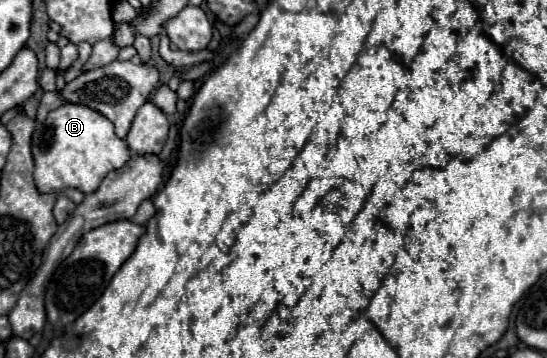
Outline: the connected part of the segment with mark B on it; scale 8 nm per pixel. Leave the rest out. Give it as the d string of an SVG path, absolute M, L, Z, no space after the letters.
M64 104L36 126L32 134L32 156L38 192L62 194L66 188L78 188L90 194L108 172L122 168L130 160L130 150L126 150L126 142L114 134L114 124L108 118L102 118L102 114L88 106Z

